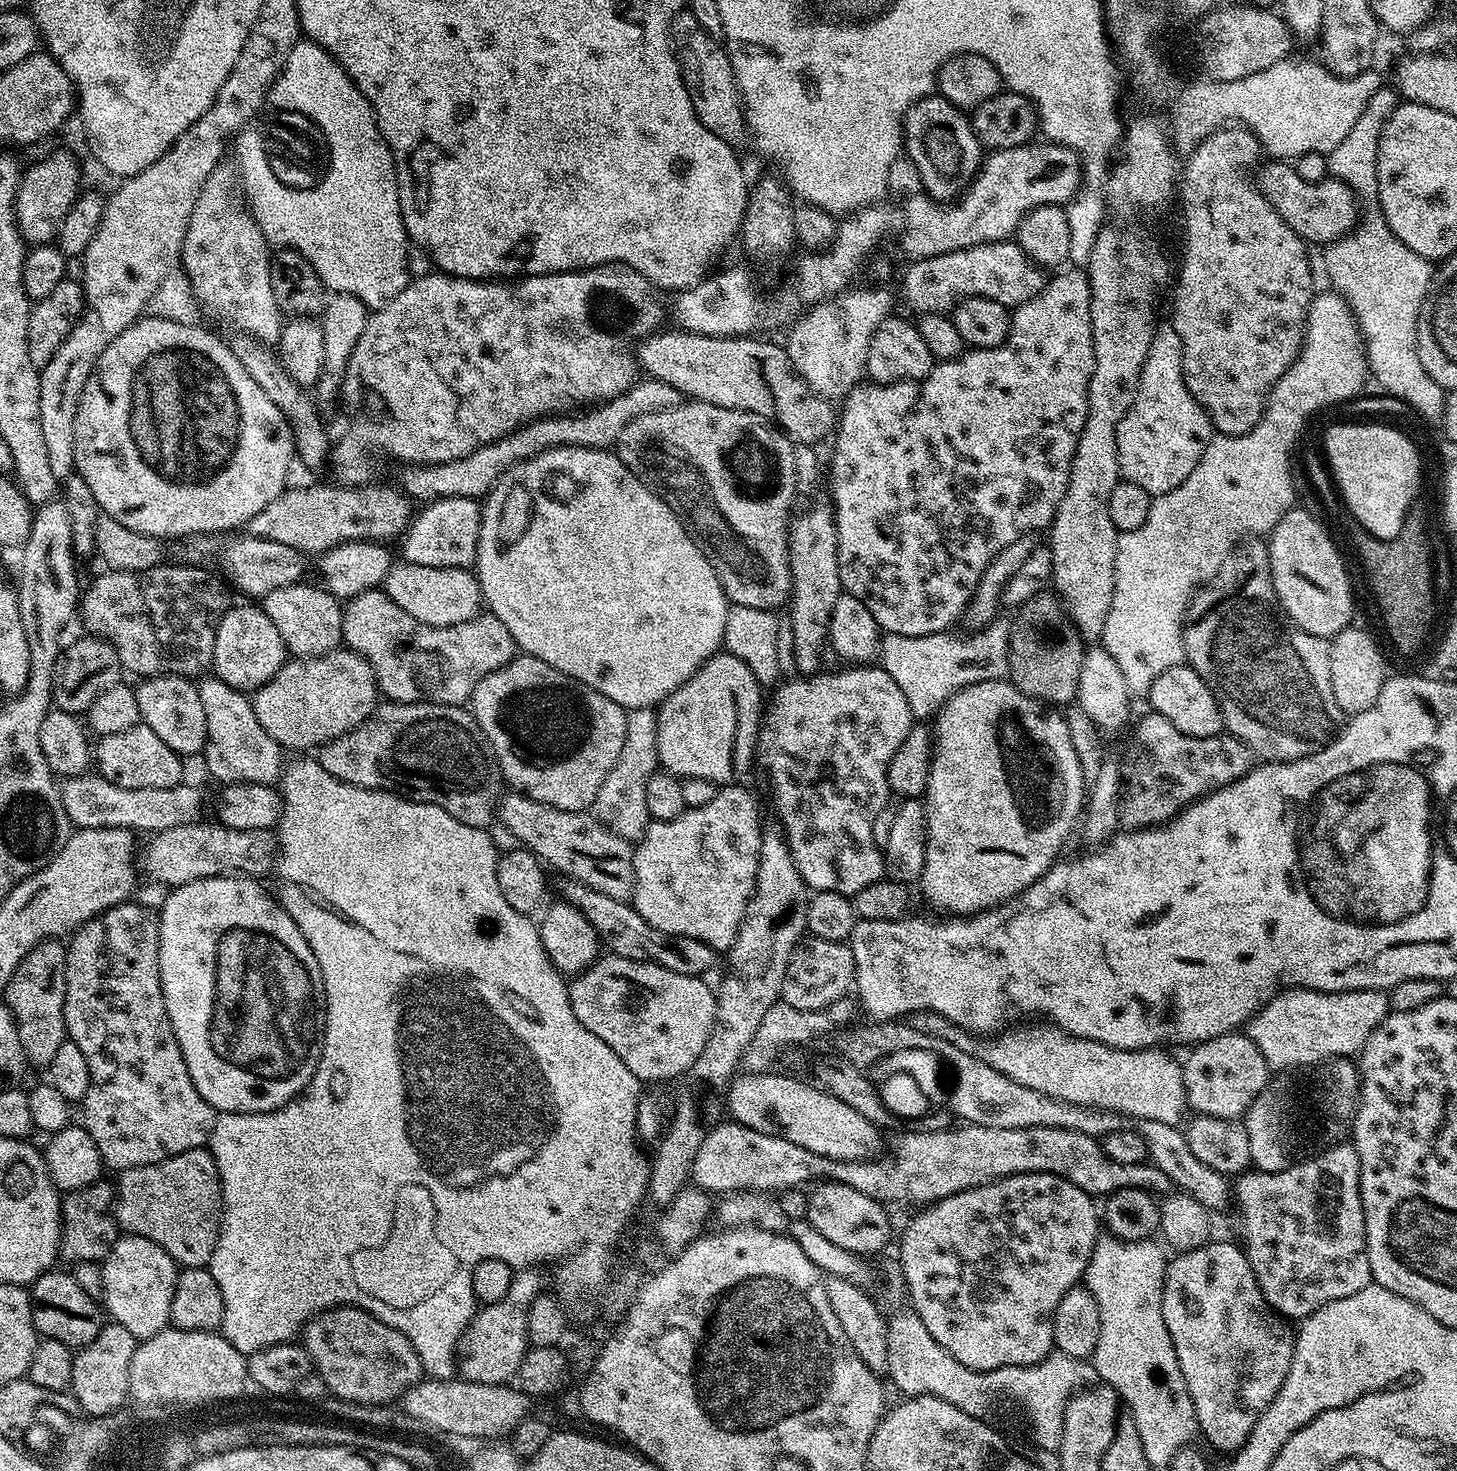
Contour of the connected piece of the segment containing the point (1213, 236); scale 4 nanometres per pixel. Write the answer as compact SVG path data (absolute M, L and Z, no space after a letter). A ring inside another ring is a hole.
M1243 126L1220 128L1213 136L1207 136L1207 138L1196 147L1195 151L1185 159L1188 160L1185 164L1183 161L1182 175L1178 180L1178 204L1180 200L1180 208L1184 211L1184 257L1180 260L1180 273L1178 273L1177 276L1175 273L1174 276L1174 284L1176 280L1176 293L1172 296L1172 316L1170 316L1170 322L1174 326L1174 330L1178 330L1178 338L1182 342L1182 374L1184 375L1186 386L1190 390L1192 397L1206 410L1206 414L1210 418L1213 429L1222 436L1241 436L1250 430L1254 430L1254 426L1258 426L1258 422L1264 413L1264 406L1268 402L1268 397L1273 387L1279 385L1280 379L1286 375L1289 366L1296 361L1296 355L1300 352L1300 348L1304 344L1304 327L1308 321L1308 311L1312 305L1312 298L1314 295L1314 289L1312 289L1312 264L1308 261L1308 251L1310 251L1309 245L1301 240L1298 234L1294 234L1294 230L1290 230L1290 226L1286 226L1286 222L1272 209L1270 202L1260 193L1260 190L1256 187L1255 183L1253 183L1251 179L1247 180L1248 172L1244 168L1254 167L1253 169L1255 169L1257 167L1256 159L1258 159L1259 156L1262 156L1260 139L1256 137L1251 130Z

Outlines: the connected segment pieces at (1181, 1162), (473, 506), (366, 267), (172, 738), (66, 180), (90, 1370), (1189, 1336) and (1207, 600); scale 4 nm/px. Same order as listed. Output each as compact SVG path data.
M1137 1120L1134 1130L1144 1139L1148 1160L1158 1170L1162 1170L1162 1174L1166 1174L1179 1191L1193 1196L1195 1200L1202 1202L1202 1206L1206 1206L1210 1210L1224 1208L1227 1204L1229 1207L1234 1196L1229 1177L1224 1176L1218 1170L1210 1170L1210 1166L1206 1166L1206 1162L1198 1162L1198 1157L1190 1150L1187 1135L1177 1125L1153 1120Z
M442 498L423 505L424 508L415 513L408 521L408 528L404 532L398 547L405 561L418 566L434 566L435 568L467 568L471 569L478 554L478 534L480 533L481 505L470 498Z
M301 38L297 40L294 50L286 54L286 62L276 75L276 81L268 89L267 103L273 104L280 112L297 112L323 130L326 138L330 138L332 176L328 176L328 184L324 184L320 192L287 192L285 188L280 188L280 184L276 184L276 180L272 180L272 172L268 172L268 160L264 160L258 137L251 130L245 131L242 138L237 139L234 144L234 167L240 177L242 195L262 234L273 249L293 248L295 252L302 254L306 262L314 266L318 278L322 278L329 293L345 292L361 300L365 306L390 303L407 286L410 279L410 241L400 213L396 163L392 151L388 149L387 140L380 133L376 116L372 113L367 98L327 50L310 39Z
M149 676L135 685L138 698L138 710L142 723L170 750L177 752L182 758L189 758L203 753L206 734L206 710L202 710L202 698L199 687L191 679L184 676Z
M56 152L37 164L23 169L20 189L16 192L16 224L28 242L57 239L63 220L82 192L80 164L68 152Z
M108 1322L101 1327L98 1338L90 1342L84 1348L79 1349L72 1357L72 1383L70 1385L71 1395L75 1396L76 1403L81 1409L85 1408L89 1417L109 1416L112 1412L125 1407L129 1399L128 1383L130 1382L130 1362L134 1358L134 1350L137 1346L137 1338L126 1330L126 1326L115 1322Z
M1209 1242L1189 1252L1173 1255L1168 1262L1162 1296L1162 1318L1170 1330L1170 1342L1190 1390L1195 1427L1208 1439L1212 1448L1235 1454L1250 1438L1258 1418L1274 1402L1290 1362L1294 1358L1294 1328L1285 1317L1268 1307L1266 1298L1254 1278L1254 1270L1243 1247L1236 1244Z
M1249 539L1239 549L1239 556L1240 561L1236 564L1236 577L1229 584L1216 582L1211 586L1205 586L1199 589L1195 597L1189 602L1188 611L1184 618L1184 655L1192 669L1210 686L1210 690L1220 707L1227 735L1237 736L1253 754L1264 762L1287 762L1289 760L1301 760L1304 756L1313 756L1314 753L1325 748L1327 744L1331 744L1336 739L1346 720L1344 711L1338 706L1338 702L1334 702L1334 690L1330 690L1329 641L1322 636L1306 634L1306 630L1302 630L1296 624L1293 624L1284 613L1284 607L1281 606L1279 598L1276 597L1276 591L1272 585L1268 545L1263 539Z

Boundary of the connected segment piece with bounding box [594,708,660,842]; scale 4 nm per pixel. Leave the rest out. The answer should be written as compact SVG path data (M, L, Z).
M633 708L626 718L626 742L622 746L622 754L618 754L614 770L606 774L606 782L602 782L602 790L598 790L594 805L596 819L623 840L639 842L650 823L646 810L646 786L650 783L650 774L659 768L656 712L652 708Z

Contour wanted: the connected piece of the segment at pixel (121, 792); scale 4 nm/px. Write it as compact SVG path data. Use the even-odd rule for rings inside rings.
M99 774L69 776L59 785L62 806L68 820L81 828L130 828L137 833L158 833L170 830L170 826L195 824L201 819L204 796L189 782L175 784L162 790L130 790L118 786Z

